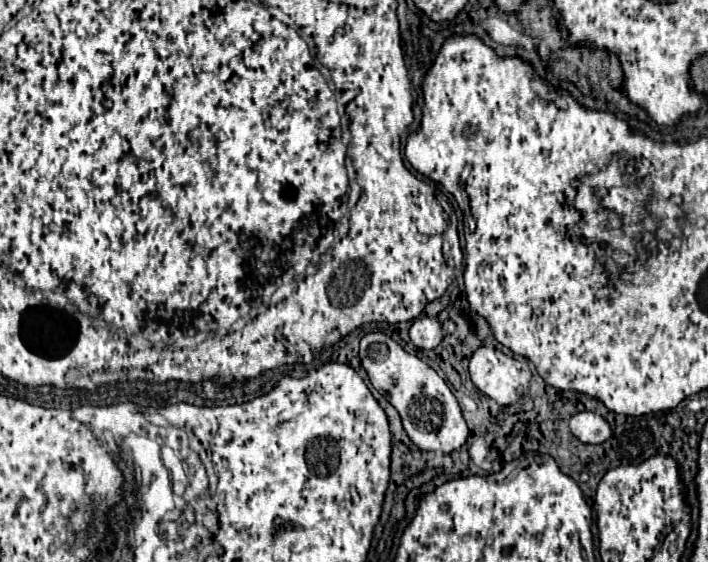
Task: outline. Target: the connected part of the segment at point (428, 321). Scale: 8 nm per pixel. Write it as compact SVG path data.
M418 317L410 327L410 339L418 349L434 349L442 341L442 329L438 319L432 317Z

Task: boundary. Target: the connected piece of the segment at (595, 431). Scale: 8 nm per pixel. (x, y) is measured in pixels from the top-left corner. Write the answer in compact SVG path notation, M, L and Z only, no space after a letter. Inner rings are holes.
M582 411L570 417L570 431L574 437L578 437L582 443L604 443L610 435L612 429L606 423L604 417L592 413L592 411Z

